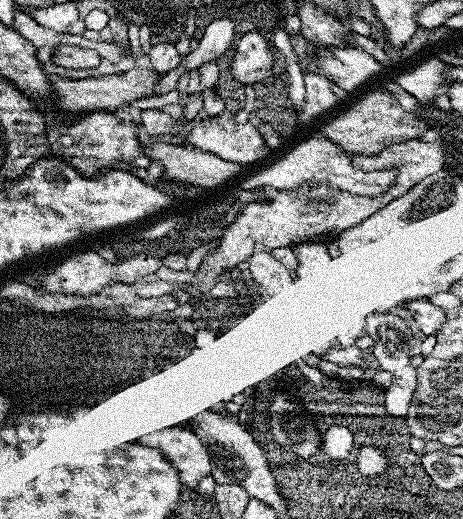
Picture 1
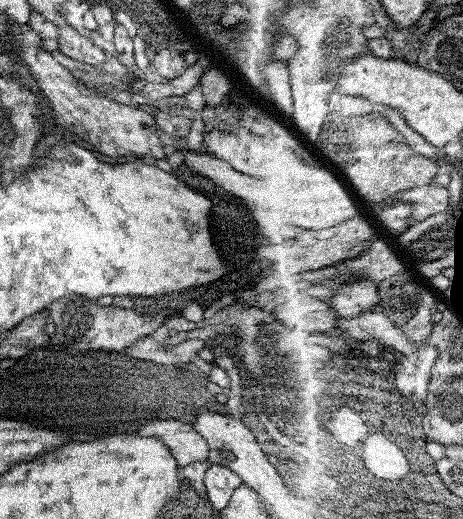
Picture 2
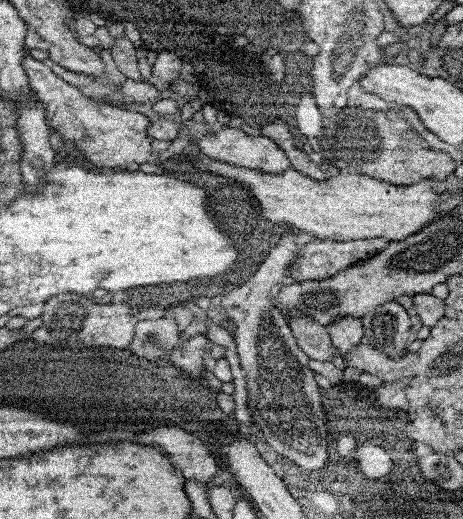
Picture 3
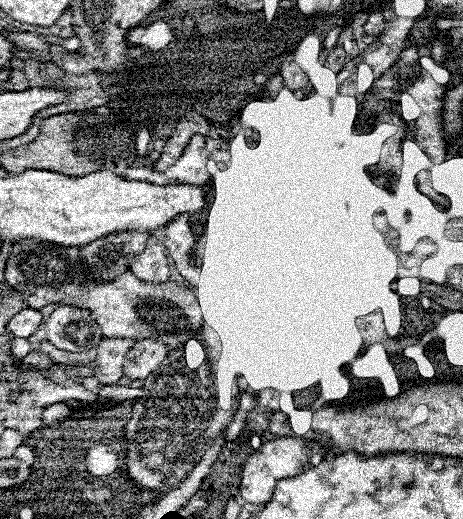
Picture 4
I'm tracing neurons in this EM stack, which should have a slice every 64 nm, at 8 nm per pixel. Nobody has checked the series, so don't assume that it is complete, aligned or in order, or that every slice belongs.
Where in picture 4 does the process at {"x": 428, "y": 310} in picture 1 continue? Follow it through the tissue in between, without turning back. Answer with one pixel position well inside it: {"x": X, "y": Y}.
{"x": 23, "y": 326}

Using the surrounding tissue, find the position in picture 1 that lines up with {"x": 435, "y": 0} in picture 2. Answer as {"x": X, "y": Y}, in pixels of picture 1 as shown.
{"x": 434, "y": 12}

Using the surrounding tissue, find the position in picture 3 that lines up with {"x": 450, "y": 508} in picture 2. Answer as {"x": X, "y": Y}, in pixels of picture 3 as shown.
{"x": 433, "y": 499}

